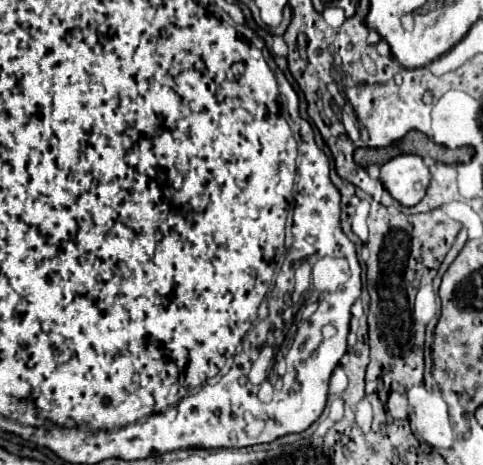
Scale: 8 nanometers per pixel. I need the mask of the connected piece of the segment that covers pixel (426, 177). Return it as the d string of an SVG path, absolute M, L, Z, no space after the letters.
M398 155L380 167L384 189L406 207L422 201L430 183L430 171L418 155Z

